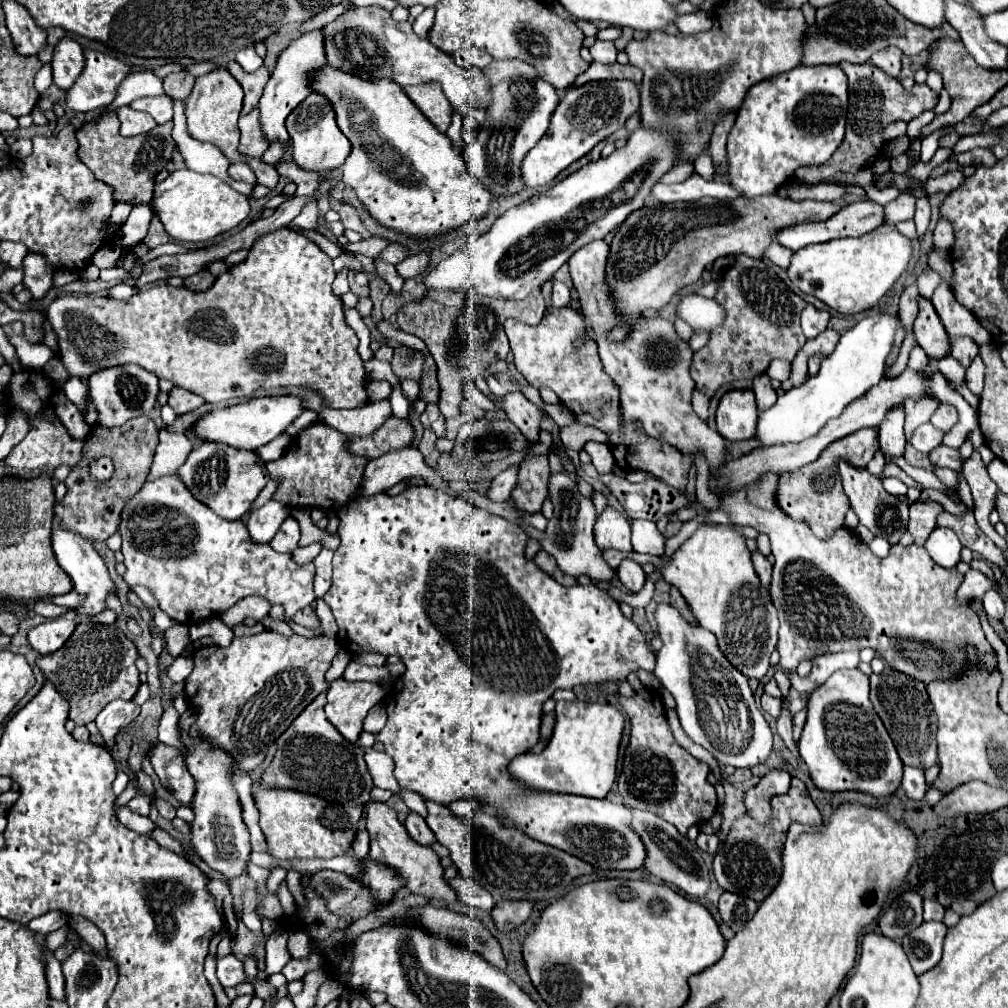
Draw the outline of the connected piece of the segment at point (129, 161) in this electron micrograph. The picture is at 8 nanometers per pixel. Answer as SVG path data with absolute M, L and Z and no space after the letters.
M104 113L100 121L86 123L76 131L78 139L78 159L96 175L96 179L108 183L114 189L114 199L118 203L130 203L132 207L140 203L150 203L154 177L166 167L176 149L172 139L172 123L156 125L152 131L136 137L122 137L118 133L116 113Z

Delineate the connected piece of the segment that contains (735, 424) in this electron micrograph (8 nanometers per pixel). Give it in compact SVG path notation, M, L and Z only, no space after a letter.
M752 389L724 393L716 411L716 429L730 441L752 439L756 433L756 399Z

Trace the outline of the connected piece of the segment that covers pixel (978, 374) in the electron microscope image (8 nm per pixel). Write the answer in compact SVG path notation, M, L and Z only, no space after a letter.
M976 357L972 361L972 365L968 367L968 371L966 371L966 383L968 383L968 389L976 397L980 397L980 391L984 389L984 363L982 363L980 357Z

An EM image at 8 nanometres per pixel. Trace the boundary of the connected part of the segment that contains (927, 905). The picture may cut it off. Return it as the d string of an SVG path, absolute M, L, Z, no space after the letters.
M924 899L924 921L942 921L944 917L944 907L938 901Z

